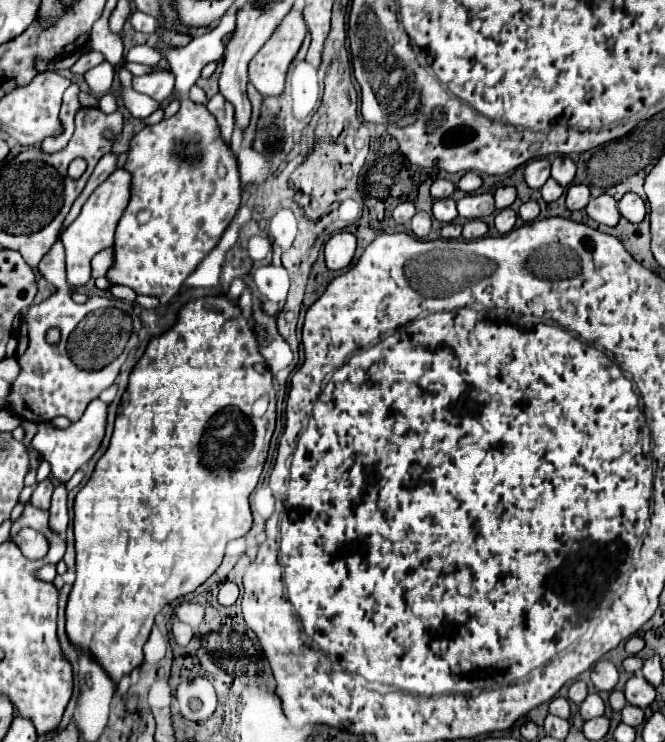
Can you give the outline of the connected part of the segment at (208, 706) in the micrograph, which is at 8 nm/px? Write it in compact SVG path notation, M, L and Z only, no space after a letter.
M198 679L182 681L176 689L176 699L180 703L182 717L188 721L208 719L218 705L216 693L214 693L210 681L206 681L206 679L202 679L202 685L198 685Z

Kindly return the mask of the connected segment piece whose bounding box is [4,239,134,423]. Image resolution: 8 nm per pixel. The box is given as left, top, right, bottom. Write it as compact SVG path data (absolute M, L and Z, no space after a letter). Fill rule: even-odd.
M60 239L40 261L38 271L56 287L56 291L42 303L28 307L28 311L22 315L16 349L20 373L10 383L4 409L34 423L48 423L60 415L76 423L86 405L108 389L120 373L120 367L126 361L126 343L132 335L134 311L132 307L122 307L120 301L106 297L90 297L82 305L74 303L70 299L70 287L66 281L65 249ZM50 327L60 327L62 331L58 345L48 345L44 339Z

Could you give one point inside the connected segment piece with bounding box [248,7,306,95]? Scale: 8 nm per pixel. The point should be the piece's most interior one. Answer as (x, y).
(267, 70)

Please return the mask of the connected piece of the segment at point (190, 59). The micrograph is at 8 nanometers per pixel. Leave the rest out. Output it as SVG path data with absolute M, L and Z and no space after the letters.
M230 9L220 19L220 25L216 29L204 33L202 37L192 39L186 47L160 51L176 75L176 93L172 95L172 99L182 99L184 95L188 95L190 87L198 81L204 65L222 59L224 55L222 37L234 29L234 21L236 21L236 13L232 13Z

